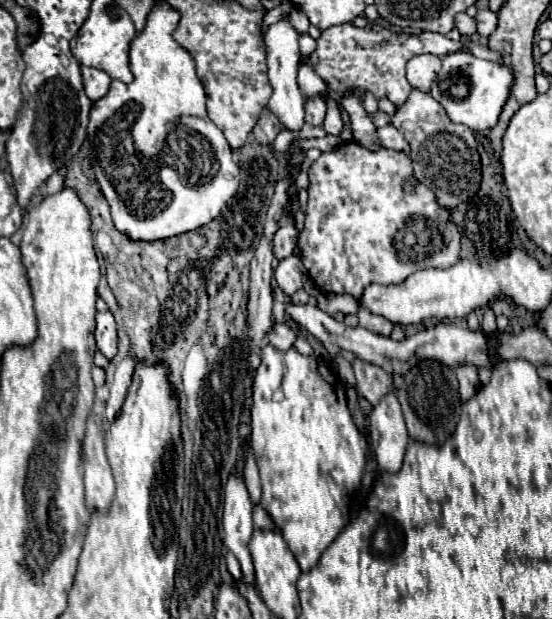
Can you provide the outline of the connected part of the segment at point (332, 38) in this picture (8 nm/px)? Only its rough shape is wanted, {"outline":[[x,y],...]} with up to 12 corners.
{"outline":[[340,24],[322,30],[314,72],[338,94],[370,90],[400,106],[406,62],[468,50],[474,40]]}

